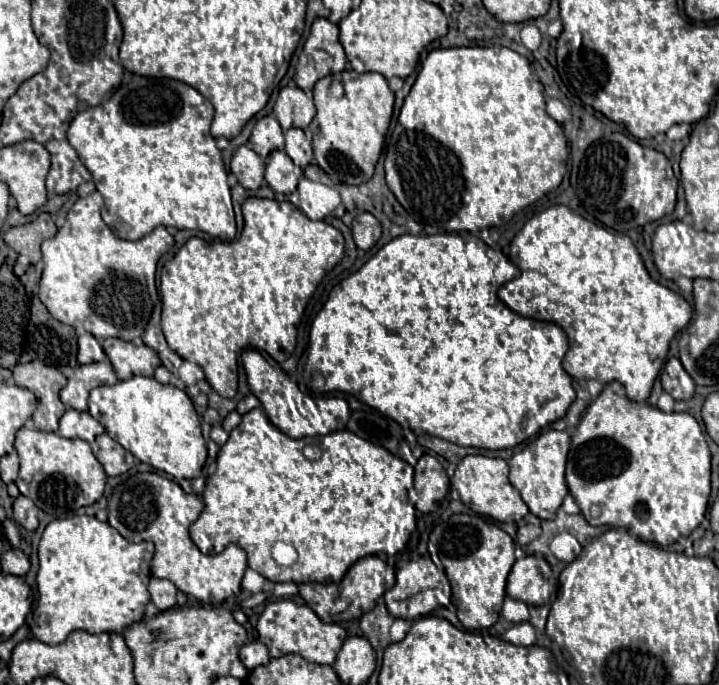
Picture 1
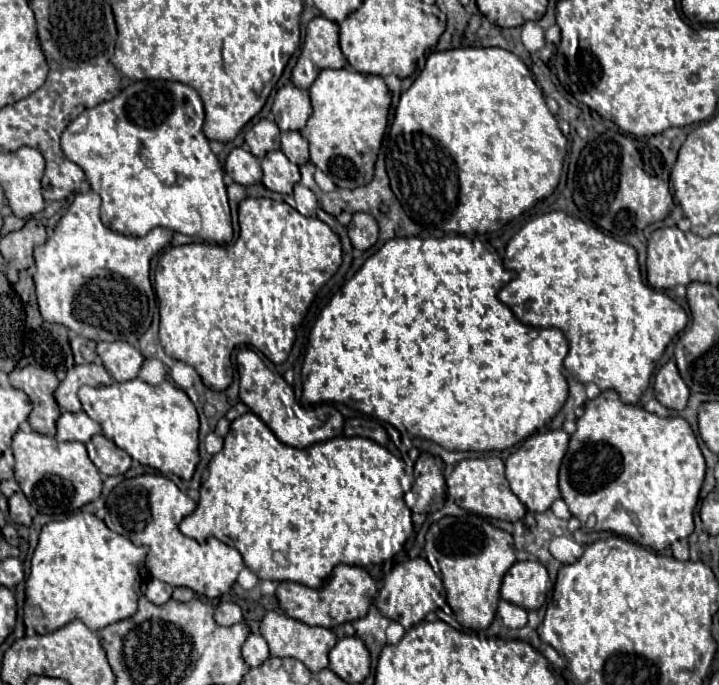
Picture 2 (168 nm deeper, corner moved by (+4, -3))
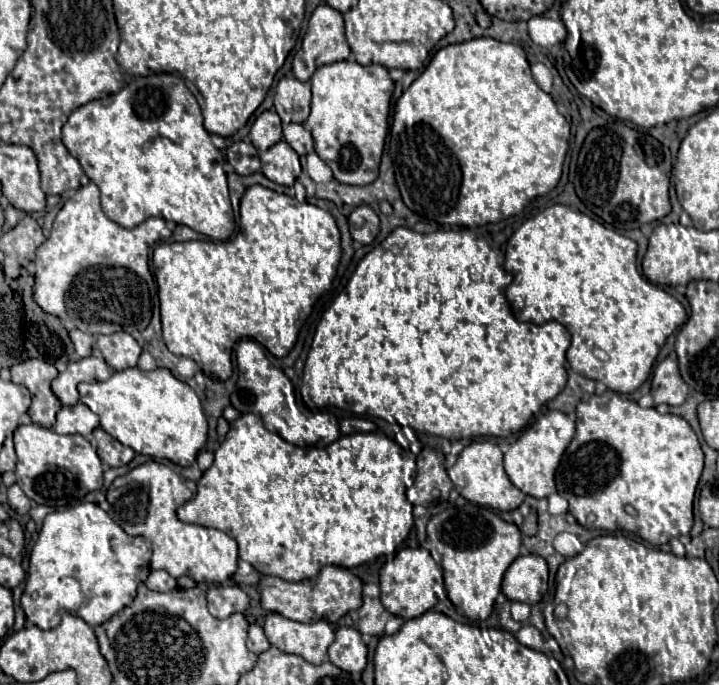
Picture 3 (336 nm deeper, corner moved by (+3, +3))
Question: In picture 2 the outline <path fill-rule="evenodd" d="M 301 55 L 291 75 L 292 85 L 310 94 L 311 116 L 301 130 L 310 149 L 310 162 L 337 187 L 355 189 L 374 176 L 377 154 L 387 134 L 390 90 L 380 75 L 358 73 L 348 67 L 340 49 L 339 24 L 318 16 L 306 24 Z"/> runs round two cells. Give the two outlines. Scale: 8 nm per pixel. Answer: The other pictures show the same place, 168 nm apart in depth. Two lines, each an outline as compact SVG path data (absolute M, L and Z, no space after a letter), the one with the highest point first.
M320 15L306 25L305 41L301 44L301 55L290 82L298 89L308 91L323 69L346 68L348 61L340 49L338 23Z
M350 67L323 69L308 89L311 116L301 130L310 149L310 162L337 187L355 189L374 176L377 154L387 134L390 90L380 75L358 73Z

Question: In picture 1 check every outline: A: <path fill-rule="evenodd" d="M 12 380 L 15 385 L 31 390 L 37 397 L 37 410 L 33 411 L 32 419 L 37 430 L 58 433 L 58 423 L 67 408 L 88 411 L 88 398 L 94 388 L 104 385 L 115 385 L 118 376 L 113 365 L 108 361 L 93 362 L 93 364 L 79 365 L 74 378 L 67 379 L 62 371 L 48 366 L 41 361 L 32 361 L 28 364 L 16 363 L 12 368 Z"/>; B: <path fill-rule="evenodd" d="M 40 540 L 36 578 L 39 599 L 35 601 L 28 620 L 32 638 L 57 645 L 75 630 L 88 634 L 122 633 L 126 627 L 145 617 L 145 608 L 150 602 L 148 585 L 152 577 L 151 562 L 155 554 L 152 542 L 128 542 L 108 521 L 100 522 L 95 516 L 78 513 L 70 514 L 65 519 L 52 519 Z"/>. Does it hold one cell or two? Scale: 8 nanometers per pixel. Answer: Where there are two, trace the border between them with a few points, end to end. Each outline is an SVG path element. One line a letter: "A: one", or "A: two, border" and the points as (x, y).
A: two, border (68, 379), (59, 390), (59, 398), (67, 407)
B: one

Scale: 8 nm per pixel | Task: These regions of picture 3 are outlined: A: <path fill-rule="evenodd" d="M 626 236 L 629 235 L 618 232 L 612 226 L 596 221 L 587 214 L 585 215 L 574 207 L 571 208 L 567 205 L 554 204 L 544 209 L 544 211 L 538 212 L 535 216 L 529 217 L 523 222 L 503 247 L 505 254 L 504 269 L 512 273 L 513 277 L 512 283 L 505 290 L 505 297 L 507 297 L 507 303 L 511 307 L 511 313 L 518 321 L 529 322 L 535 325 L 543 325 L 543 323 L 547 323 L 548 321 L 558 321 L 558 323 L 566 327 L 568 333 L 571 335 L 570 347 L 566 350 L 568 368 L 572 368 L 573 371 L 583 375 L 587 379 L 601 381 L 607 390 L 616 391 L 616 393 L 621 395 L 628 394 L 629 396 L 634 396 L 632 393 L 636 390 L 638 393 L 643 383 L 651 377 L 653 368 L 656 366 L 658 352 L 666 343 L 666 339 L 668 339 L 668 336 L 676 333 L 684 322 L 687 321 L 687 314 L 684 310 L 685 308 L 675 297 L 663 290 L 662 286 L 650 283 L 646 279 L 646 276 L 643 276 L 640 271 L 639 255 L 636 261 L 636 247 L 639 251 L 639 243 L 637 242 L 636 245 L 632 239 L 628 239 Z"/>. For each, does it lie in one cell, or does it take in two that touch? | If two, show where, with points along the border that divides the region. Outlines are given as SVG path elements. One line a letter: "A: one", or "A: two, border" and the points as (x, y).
A: one

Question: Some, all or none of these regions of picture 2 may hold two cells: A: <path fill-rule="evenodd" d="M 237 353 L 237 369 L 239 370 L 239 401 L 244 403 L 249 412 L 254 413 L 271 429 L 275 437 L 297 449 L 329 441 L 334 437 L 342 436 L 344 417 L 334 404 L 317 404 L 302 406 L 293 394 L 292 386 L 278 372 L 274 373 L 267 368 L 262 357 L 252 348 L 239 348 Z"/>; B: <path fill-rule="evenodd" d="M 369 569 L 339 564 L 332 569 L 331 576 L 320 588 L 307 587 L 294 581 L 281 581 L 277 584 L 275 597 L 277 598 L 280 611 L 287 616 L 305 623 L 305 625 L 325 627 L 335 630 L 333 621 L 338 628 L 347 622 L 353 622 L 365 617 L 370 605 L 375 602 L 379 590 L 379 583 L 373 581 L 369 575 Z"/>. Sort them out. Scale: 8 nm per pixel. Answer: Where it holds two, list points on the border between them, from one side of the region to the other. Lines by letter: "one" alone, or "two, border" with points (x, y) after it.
A: one
B: one

